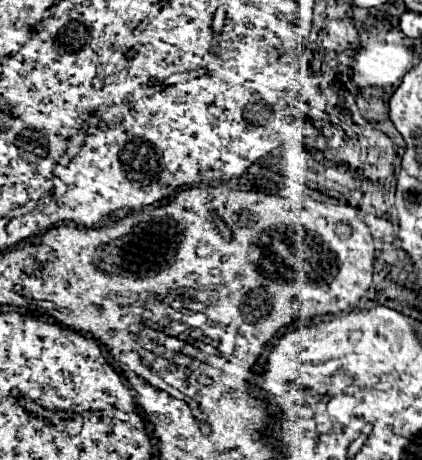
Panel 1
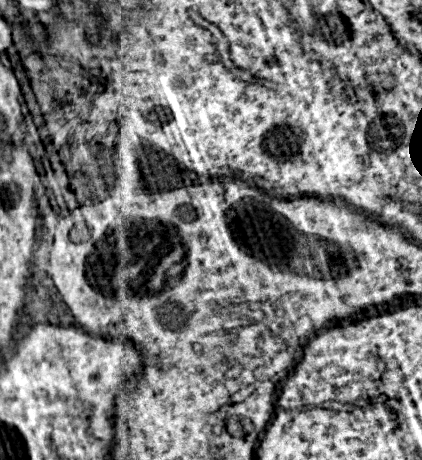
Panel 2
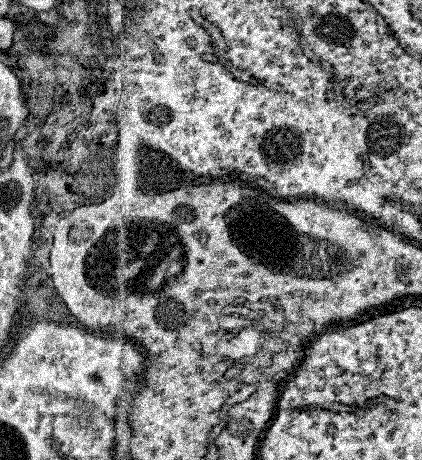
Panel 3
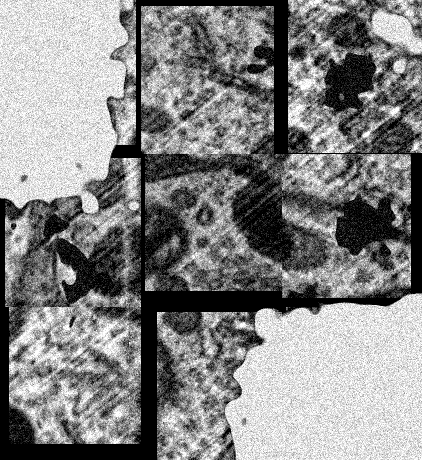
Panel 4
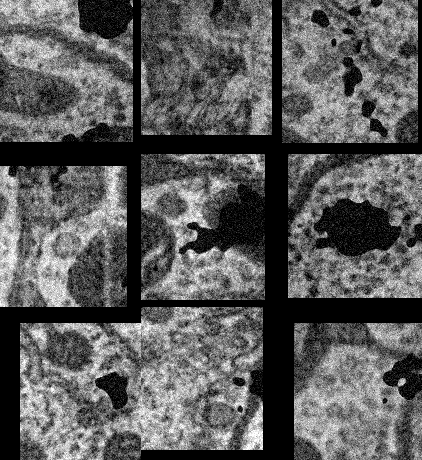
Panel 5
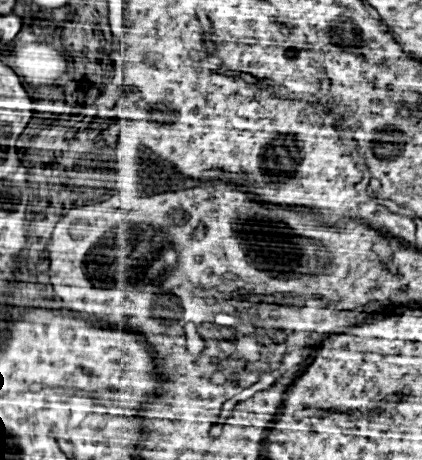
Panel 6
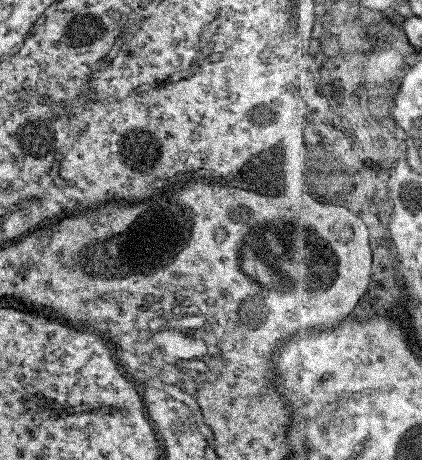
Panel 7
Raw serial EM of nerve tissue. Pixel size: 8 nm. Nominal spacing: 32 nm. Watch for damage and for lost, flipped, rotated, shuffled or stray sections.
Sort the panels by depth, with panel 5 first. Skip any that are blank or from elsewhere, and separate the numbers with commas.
5, 2, 3, 7, 4, 6, 1

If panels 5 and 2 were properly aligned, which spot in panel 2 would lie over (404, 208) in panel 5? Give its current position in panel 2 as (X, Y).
(398, 371)

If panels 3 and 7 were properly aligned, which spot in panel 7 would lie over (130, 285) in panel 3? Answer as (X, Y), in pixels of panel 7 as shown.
(291, 285)

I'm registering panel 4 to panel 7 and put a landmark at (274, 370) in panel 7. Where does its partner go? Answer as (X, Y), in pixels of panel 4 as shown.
(163, 375)

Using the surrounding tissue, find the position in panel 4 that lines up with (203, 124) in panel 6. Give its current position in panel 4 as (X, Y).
(195, 129)

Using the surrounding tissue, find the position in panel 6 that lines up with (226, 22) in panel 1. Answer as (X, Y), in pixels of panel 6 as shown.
(195, 22)

